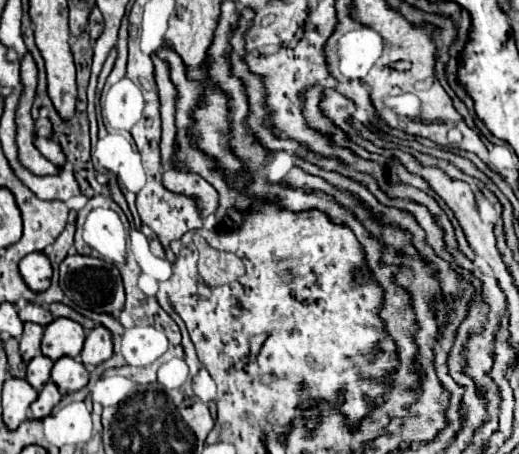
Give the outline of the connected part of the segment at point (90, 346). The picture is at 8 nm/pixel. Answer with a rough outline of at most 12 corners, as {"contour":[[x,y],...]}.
{"contour":[[95,327],[83,345],[81,363],[99,365],[113,355],[111,333]]}

